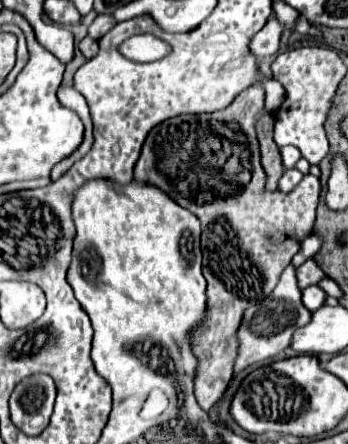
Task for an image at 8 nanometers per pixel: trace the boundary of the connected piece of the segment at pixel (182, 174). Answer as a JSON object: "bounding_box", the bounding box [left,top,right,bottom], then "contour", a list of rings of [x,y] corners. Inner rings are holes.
{"bounding_box":[135,86,321,412],"contour":[[[251,86],[249,90],[243,90],[225,110],[171,118],[149,132],[141,156],[135,164],[135,180],[161,186],[161,190],[167,192],[177,204],[191,210],[201,220],[201,250],[205,266],[203,274],[207,278],[207,312],[205,322],[201,322],[201,326],[197,326],[197,334],[193,334],[193,354],[197,354],[195,398],[205,412],[213,408],[215,402],[223,396],[233,376],[233,360],[237,356],[235,332],[241,322],[241,312],[273,292],[281,278],[281,272],[297,254],[301,242],[311,234],[319,203],[321,184],[319,178],[311,174],[307,174],[289,194],[265,192],[265,172],[259,164],[259,144],[255,136],[255,122],[259,112],[263,110],[263,102],[263,88]],[[211,182],[227,182],[233,186],[233,192],[213,192],[209,188]],[[215,224],[219,224],[217,232],[213,230]]]}

